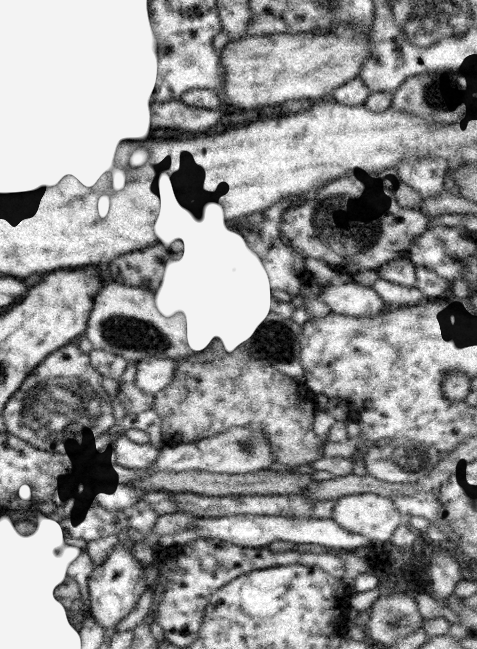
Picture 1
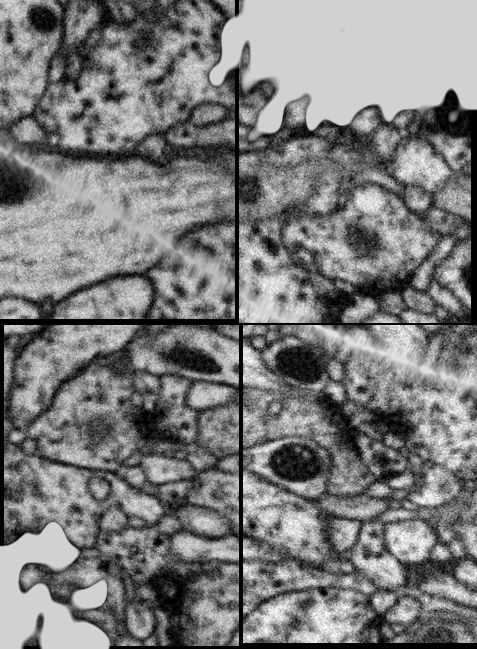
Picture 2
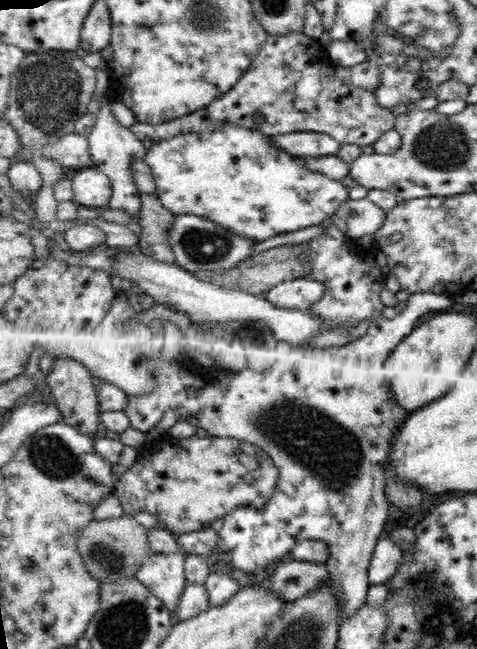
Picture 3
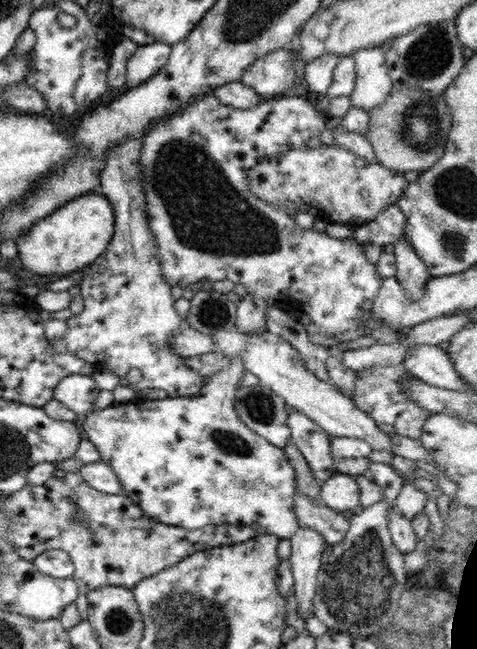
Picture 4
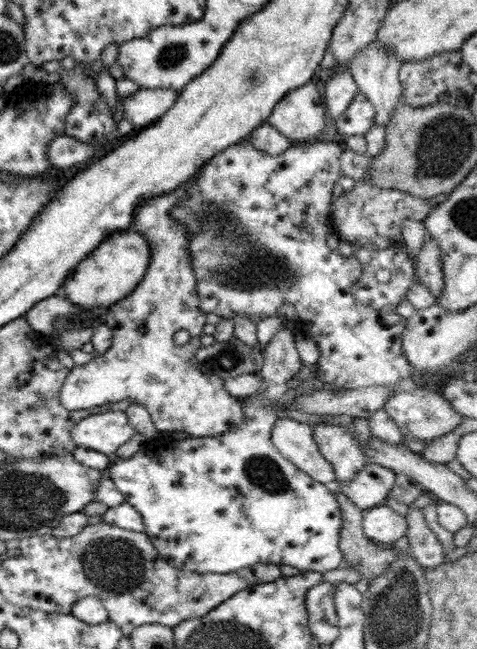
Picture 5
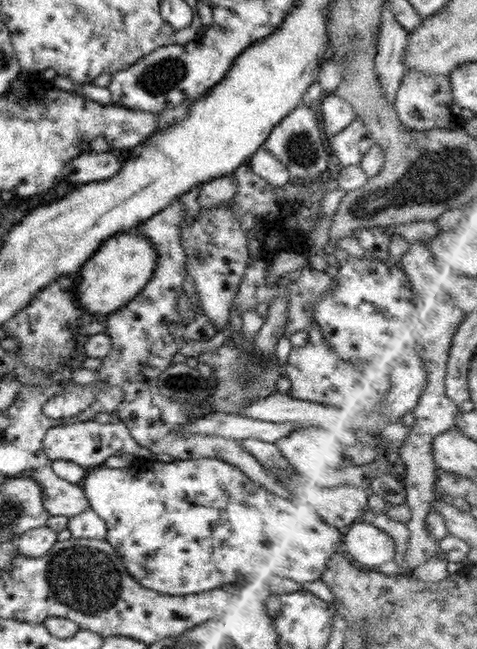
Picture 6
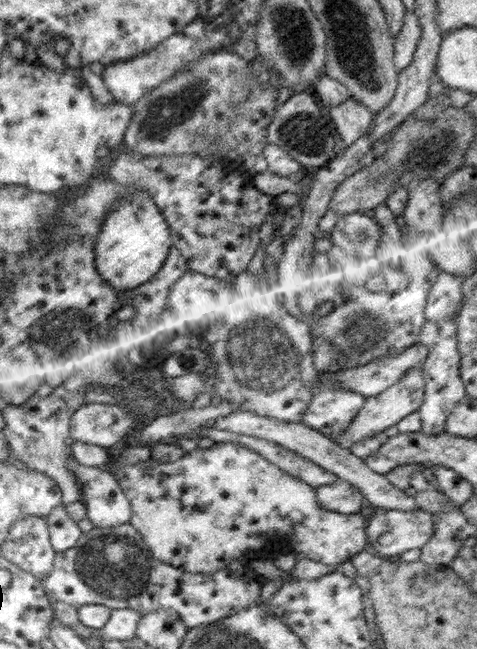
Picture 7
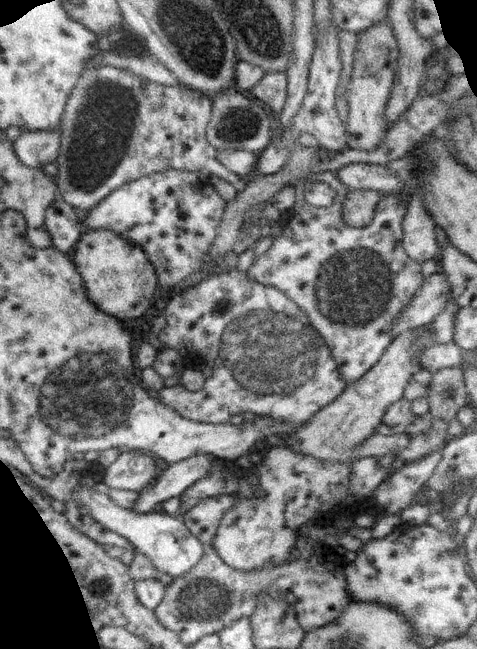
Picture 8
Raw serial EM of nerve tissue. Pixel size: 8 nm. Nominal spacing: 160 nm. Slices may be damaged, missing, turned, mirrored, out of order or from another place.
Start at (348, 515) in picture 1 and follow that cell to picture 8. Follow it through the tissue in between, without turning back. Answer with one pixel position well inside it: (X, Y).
(467, 456)

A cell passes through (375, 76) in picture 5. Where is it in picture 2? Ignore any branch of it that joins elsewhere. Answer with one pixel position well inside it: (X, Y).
(415, 163)

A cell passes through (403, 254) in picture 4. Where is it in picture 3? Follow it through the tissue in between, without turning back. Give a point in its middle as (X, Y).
(74, 390)

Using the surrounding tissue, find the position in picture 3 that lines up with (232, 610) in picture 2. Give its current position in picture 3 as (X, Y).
(254, 87)

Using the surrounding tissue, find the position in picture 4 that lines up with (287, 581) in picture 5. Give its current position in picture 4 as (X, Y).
(247, 546)

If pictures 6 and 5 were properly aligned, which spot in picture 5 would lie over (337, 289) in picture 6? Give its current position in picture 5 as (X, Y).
(349, 264)

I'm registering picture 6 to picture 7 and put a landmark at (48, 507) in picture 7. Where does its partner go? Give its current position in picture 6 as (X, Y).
(20, 518)

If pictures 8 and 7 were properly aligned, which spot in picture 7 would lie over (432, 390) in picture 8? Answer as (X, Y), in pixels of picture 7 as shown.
(401, 454)

